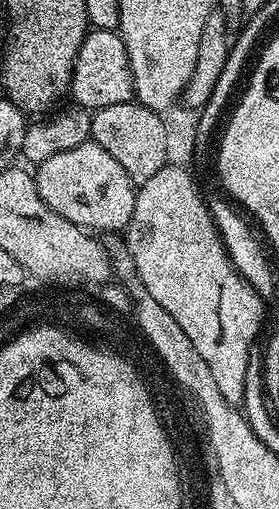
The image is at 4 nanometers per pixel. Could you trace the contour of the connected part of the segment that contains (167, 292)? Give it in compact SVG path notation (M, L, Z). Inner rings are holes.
M167 164L136 187L135 212L123 237L129 241L127 254L133 259L136 277L175 316L175 324L187 332L187 340L207 360L223 400L240 407L245 401L249 353L262 333L263 298L234 268L206 199L201 199L188 173L184 166Z

